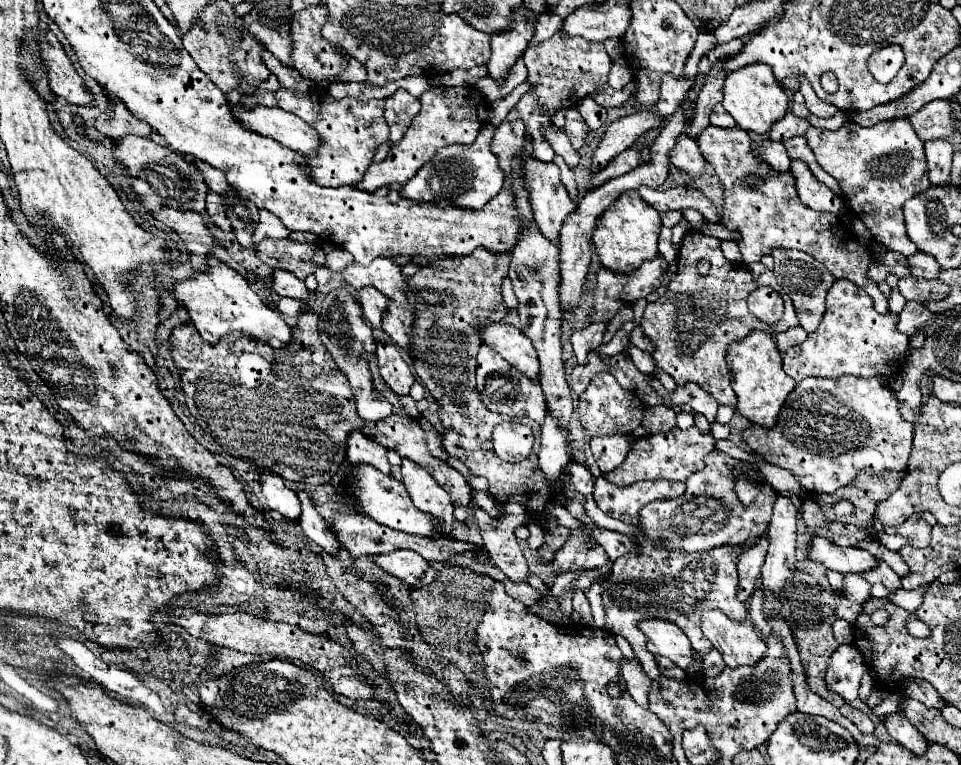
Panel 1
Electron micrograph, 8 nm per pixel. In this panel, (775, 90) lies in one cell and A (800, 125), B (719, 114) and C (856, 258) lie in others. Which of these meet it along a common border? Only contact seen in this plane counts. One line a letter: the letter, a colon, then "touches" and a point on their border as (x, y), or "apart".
A: touches (777, 121)
B: touches (729, 114)
C: touches (742, 129)

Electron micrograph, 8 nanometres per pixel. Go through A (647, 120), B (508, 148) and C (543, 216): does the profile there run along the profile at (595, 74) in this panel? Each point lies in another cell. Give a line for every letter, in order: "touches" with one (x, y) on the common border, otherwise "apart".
A: apart
B: touches (522, 123)
C: touches (540, 160)

